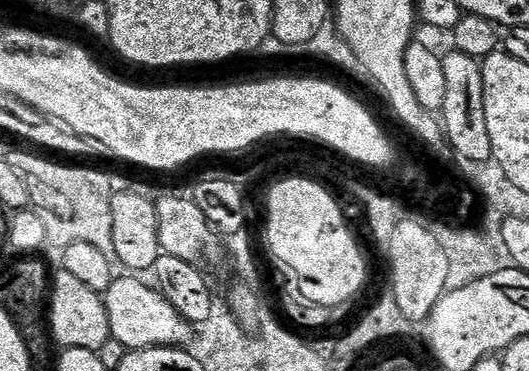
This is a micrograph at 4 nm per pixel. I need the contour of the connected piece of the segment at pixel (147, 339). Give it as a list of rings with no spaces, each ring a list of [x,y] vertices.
[[[115,277],[112,285],[104,293],[106,312],[110,322],[110,337],[130,351],[149,347],[182,347],[191,342],[192,325],[163,296],[161,291],[141,283],[141,278],[122,279]]]

